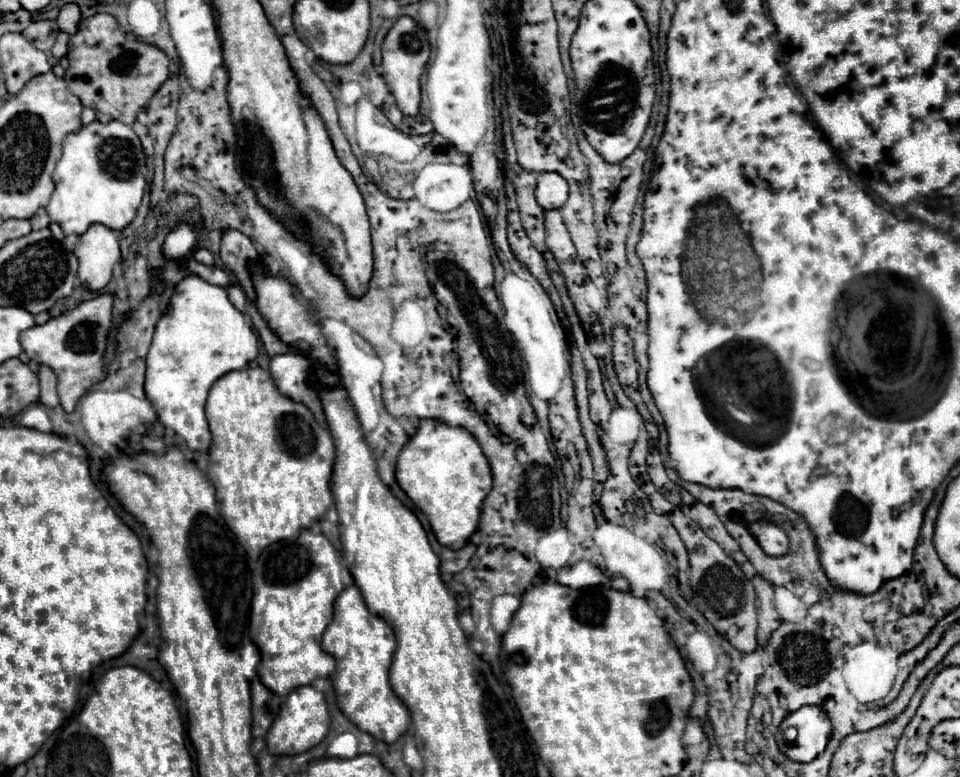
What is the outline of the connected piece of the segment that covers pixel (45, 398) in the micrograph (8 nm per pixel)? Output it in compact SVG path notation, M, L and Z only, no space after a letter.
M39 365L39 383L41 383L41 403L47 407L57 407L59 405L59 395L57 395L57 375L53 373L51 367Z

